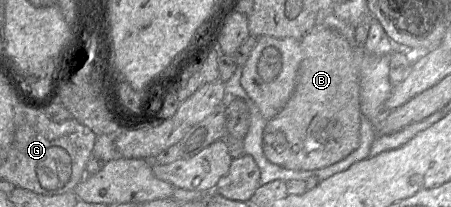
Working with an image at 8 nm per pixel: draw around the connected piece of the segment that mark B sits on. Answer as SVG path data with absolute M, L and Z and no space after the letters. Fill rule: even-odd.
M316 24L301 40L301 48L303 58L300 63L297 81L293 94L283 107L283 109L273 118L267 120L262 137L262 149L265 157L271 163L278 165L288 170L315 170L328 167L339 162L347 157L351 152L356 150L360 142L360 124L361 124L361 109L360 109L360 80L358 73L353 64L353 47L337 32L325 26ZM310 123L315 123L315 128L309 129Z

